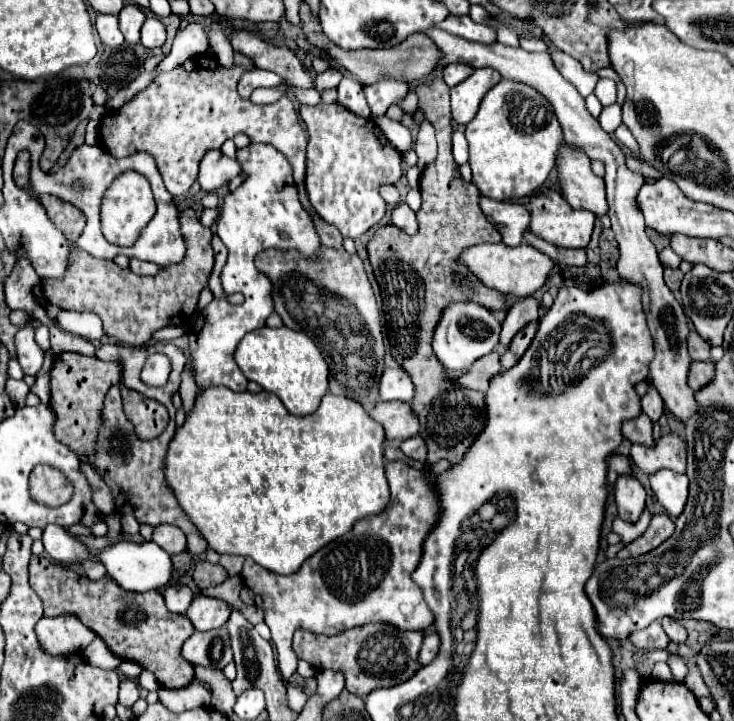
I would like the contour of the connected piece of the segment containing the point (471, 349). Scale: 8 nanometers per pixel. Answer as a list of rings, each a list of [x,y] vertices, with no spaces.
[[[458,301],[442,309],[440,321],[434,327],[432,349],[438,361],[450,371],[466,371],[476,359],[496,349],[500,343],[500,321],[490,309],[476,301]]]

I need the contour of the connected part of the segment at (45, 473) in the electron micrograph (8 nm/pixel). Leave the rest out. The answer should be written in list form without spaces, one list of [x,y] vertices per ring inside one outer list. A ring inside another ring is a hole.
[[[39,464],[33,469],[29,478],[29,490],[36,501],[51,508],[68,502],[72,493],[66,477],[62,477],[58,469],[46,464]]]

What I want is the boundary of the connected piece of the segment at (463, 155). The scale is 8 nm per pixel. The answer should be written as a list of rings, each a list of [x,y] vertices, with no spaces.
[[[456,131],[456,139],[454,139],[452,153],[454,153],[454,161],[458,165],[468,163],[468,141],[466,141],[466,137],[464,137],[462,131]]]

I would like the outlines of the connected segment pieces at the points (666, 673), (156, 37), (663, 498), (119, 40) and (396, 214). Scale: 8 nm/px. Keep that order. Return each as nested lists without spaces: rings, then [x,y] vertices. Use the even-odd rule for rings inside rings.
[[[654,663],[652,677],[656,681],[672,681],[672,683],[676,683],[676,677],[672,675],[672,671],[670,671],[670,667],[666,663]]]
[[[148,19],[142,27],[142,45],[148,49],[158,49],[166,41],[166,31],[160,19]]]
[[[662,469],[654,477],[650,477],[650,485],[666,513],[672,519],[680,517],[688,499],[688,477]]]
[[[96,15],[96,31],[106,47],[120,49],[124,45],[124,37],[118,29],[116,15]]]
[[[398,205],[394,211],[392,211],[392,223],[396,227],[400,227],[404,233],[408,235],[414,235],[418,231],[418,221],[416,221],[416,215],[414,211],[408,207],[408,205]]]

